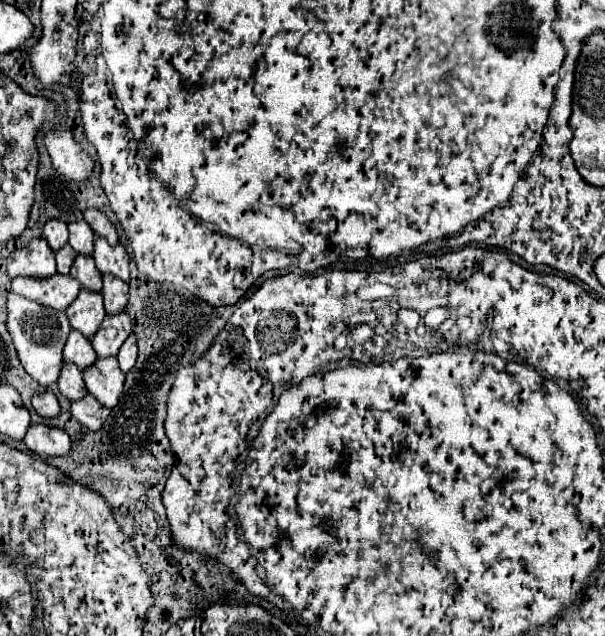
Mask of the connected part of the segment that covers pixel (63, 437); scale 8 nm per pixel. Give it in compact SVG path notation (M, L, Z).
M30 423L24 443L26 443L26 449L38 457L66 455L72 445L68 433L50 423Z

